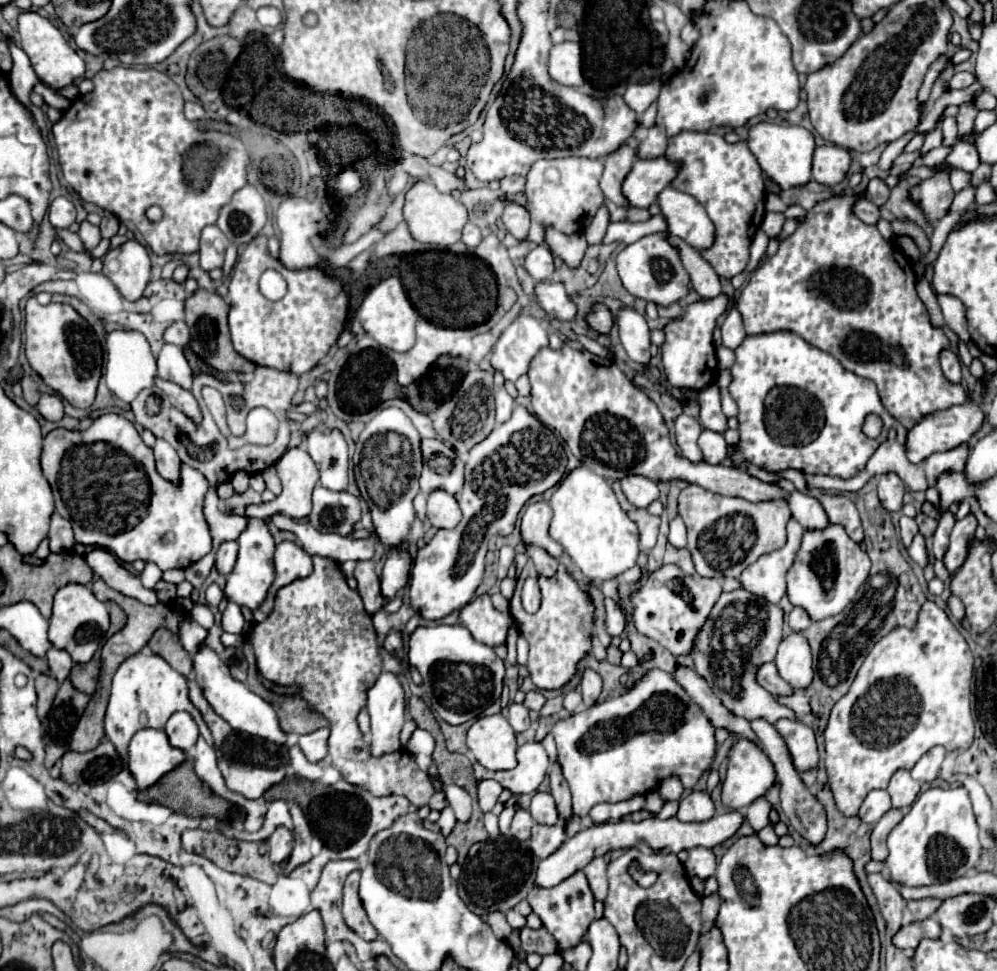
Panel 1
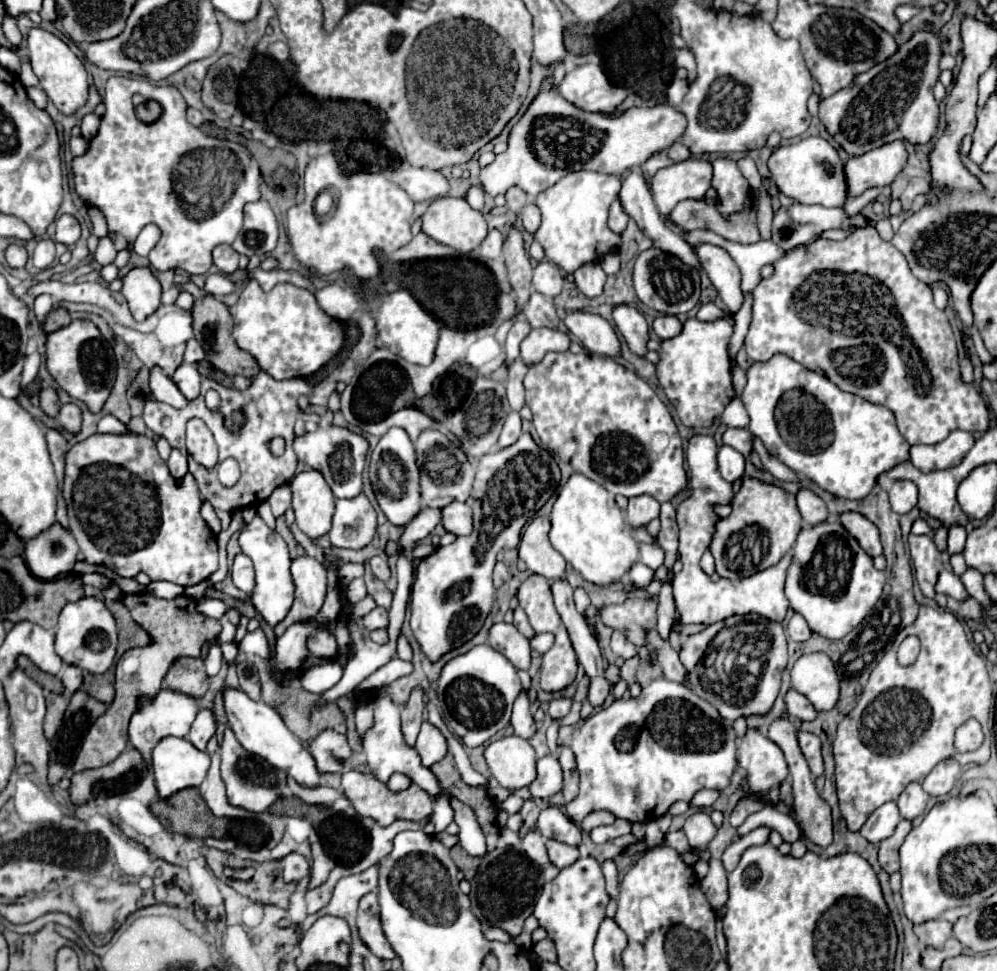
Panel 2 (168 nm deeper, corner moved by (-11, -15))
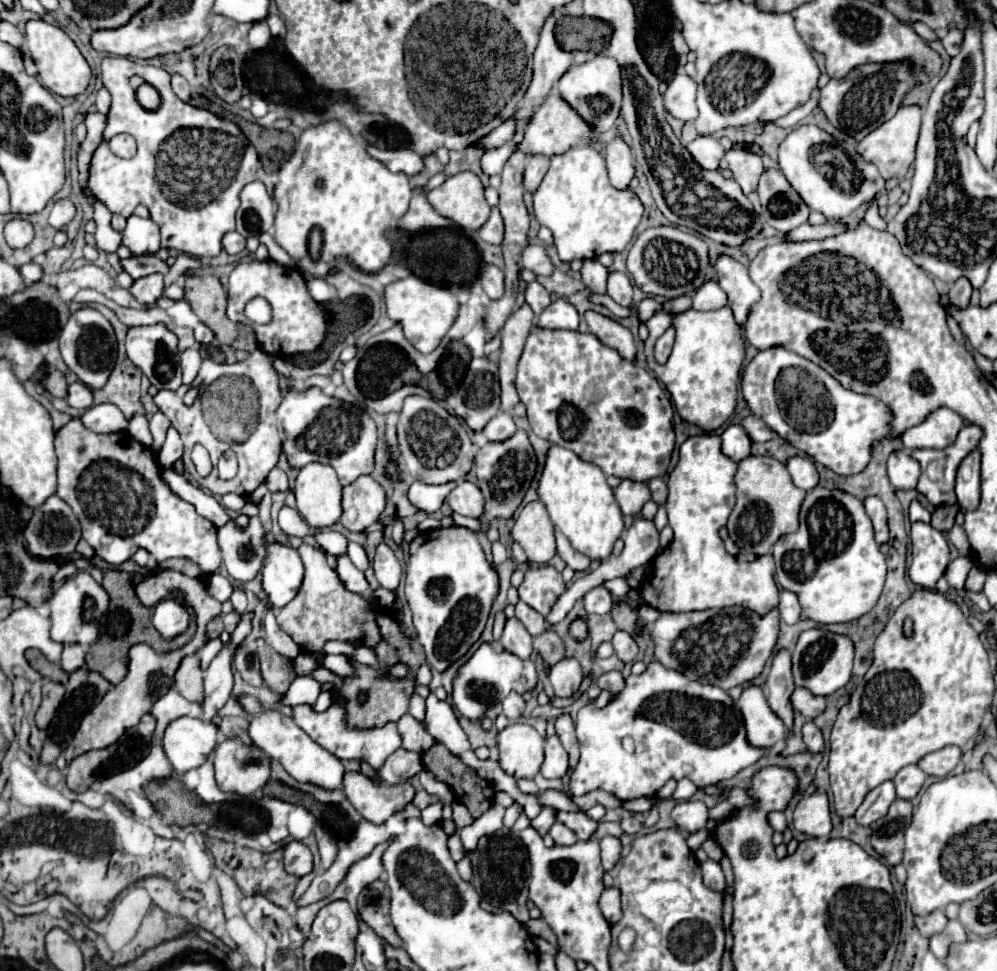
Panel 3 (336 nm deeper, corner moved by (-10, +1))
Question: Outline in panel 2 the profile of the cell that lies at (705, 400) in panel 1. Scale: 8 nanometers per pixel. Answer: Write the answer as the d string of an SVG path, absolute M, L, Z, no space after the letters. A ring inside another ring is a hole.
M729 428L723 434L723 442L739 450L743 456L749 456L753 450L753 434L747 428Z

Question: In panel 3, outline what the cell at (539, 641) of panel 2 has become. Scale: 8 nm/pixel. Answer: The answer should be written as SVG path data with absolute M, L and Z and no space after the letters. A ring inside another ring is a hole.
M644 518L634 520L634 524L632 524L624 534L622 534L622 540L624 540L624 550L622 550L622 554L620 554L620 556L610 556L610 558L608 558L608 560L604 560L596 570L592 570L590 574L584 574L584 576L582 576L580 580L576 580L570 588L566 588L566 592L564 592L564 594L558 598L558 602L554 604L552 612L546 616L546 622L548 622L550 626L554 626L554 624L562 622L562 620L566 618L566 614L570 612L570 608L574 606L574 602L576 602L578 598L582 598L588 590L592 590L592 588L600 586L604 580L618 578L618 576L622 576L622 574L630 572L632 568L642 566L642 564L648 564L648 562L652 562L652 560L654 560L656 550L658 550L658 530L654 528L654 524L652 524L650 520L644 520Z

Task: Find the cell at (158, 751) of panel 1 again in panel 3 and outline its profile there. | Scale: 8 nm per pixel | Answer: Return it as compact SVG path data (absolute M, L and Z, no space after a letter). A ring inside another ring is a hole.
M182 716L168 724L162 746L174 774L186 774L206 762L216 740L218 728L212 722Z

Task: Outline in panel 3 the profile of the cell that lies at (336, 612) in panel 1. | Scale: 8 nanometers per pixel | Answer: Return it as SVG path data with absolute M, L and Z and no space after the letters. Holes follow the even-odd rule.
M346 772L344 774L344 792L352 806L362 814L362 818L382 824L394 812L404 810L416 796L416 788L408 782L390 786L384 782L376 782L362 772Z

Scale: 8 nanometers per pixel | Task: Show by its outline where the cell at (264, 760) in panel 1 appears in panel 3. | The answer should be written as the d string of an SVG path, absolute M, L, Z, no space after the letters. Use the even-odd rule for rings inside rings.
M228 736L214 752L216 782L224 792L252 796L264 788L270 778L270 756L260 748Z

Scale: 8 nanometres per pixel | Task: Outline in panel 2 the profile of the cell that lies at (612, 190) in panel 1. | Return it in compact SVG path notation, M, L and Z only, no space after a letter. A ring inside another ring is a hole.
M633 170L621 186L619 198L623 202L625 212L637 222L637 226L653 240L655 248L669 252L677 258L681 258L685 264L701 268L693 248L675 232L671 230L665 220L661 218L661 214L655 208L655 202L651 200L651 192L643 180L643 176Z

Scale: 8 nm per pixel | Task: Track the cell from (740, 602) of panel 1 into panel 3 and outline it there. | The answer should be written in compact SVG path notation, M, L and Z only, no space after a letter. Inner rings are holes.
M742 606L678 614L666 612L650 626L650 636L654 640L654 654L658 662L700 684L730 690L734 686L748 684L762 674L766 660L772 656L778 644L780 618L776 608L772 608L768 614L756 614ZM680 638L690 644L686 652L674 650Z

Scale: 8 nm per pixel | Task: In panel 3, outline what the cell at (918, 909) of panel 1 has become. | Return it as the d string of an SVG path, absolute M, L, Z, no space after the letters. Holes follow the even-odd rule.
M934 910L928 916L914 916L914 924L922 936L930 938L930 936L934 936L946 928L948 918L946 918L944 910Z

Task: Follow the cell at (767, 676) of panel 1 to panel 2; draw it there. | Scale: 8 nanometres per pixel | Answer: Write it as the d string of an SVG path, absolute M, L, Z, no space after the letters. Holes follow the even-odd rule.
M789 690L785 696L785 704L787 704L787 714L791 718L797 718L801 722L811 722L817 718L817 710L813 708L813 704L799 692Z

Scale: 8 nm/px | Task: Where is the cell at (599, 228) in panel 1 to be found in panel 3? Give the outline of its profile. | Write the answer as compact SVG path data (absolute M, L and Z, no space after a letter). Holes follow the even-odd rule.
M614 134L614 138L606 144L606 164L612 186L618 190L626 190L630 180L634 178L634 158L632 150L620 138L620 134Z

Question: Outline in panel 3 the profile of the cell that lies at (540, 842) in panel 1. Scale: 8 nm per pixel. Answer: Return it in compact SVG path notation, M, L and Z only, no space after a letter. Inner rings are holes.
M556 822L552 828L550 828L550 836L554 838L554 842L558 844L558 846L570 846L570 844L574 844L578 838L576 838L576 834L570 830L570 828L566 828L564 824L560 824L560 822Z

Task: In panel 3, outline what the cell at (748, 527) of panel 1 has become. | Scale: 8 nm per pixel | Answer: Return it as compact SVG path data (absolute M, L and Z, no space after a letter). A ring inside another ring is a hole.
M748 456L740 460L736 472L736 488L736 506L728 518L726 530L734 544L744 550L744 554L770 554L772 546L784 534L798 530L798 512L806 492L794 486L782 462L766 456Z

